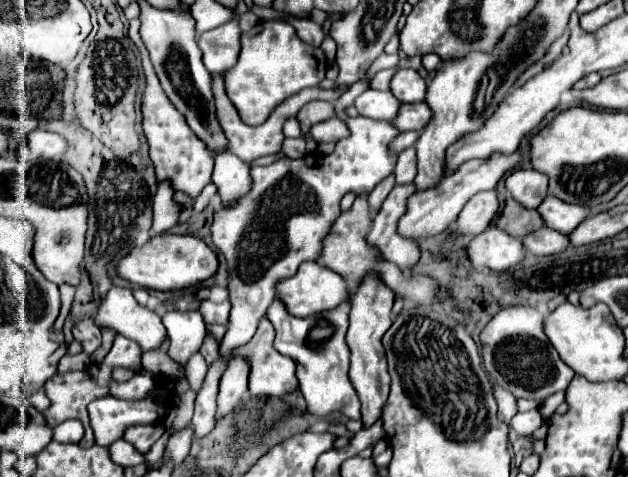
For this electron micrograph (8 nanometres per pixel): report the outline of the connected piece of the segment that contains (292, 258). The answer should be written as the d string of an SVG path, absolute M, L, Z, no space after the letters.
M366 81L354 83L344 97L336 103L336 117L348 121L352 137L336 143L334 153L310 153L300 159L276 159L264 167L252 167L252 193L246 193L232 207L216 207L212 223L214 245L224 253L230 271L230 323L220 343L220 357L208 367L204 383L196 393L196 407L192 415L194 437L206 437L216 427L216 395L222 373L234 349L246 345L260 319L266 315L268 305L276 295L276 281L292 277L300 263L316 261L322 253L326 235L332 223L342 213L340 201L346 193L370 193L382 179L394 173L396 155L390 153L390 143L400 131L384 121L372 121L366 117L348 117L344 109L354 105L354 99L368 87Z

